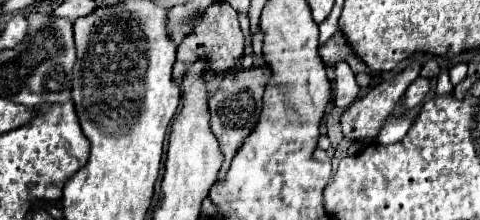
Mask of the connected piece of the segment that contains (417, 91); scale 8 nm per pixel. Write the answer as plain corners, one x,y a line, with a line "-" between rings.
418,77
406,90
403,100
407,110
421,104
425,95
429,91
429,79

